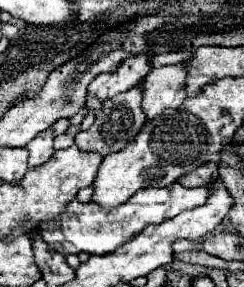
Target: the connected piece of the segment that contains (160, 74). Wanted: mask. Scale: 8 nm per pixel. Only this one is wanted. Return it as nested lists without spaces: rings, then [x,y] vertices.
[[[182,63],[152,69],[146,75],[144,79],[146,91],[144,91],[144,101],[142,101],[146,123],[162,115],[166,109],[178,109],[184,103],[186,99],[184,77],[186,77],[186,71]]]

